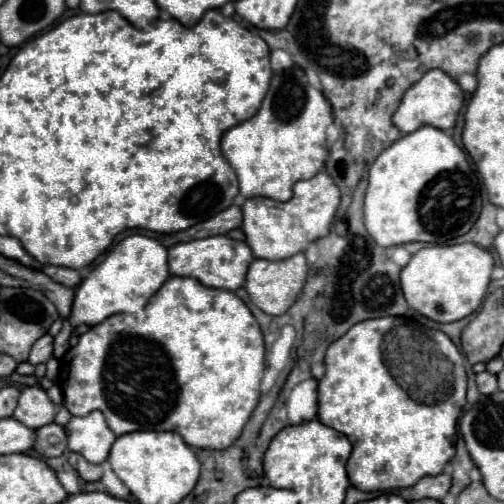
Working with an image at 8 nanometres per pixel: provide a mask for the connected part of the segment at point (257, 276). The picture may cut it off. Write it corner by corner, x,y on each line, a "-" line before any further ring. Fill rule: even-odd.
296,254
286,260
278,260
278,262
252,260
248,268
248,276
246,276
246,292
254,306
264,310
266,314
280,316
294,304
298,292
302,290
306,282
306,274
308,274
308,264
306,264
304,254

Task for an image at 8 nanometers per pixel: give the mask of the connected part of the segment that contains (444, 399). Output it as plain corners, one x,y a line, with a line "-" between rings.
384,316
384,318
372,318
364,320
360,324
354,324
342,338
334,340
326,350
326,374
318,382
318,420
336,432
348,436
352,442
352,454
346,464
348,478
352,486
364,490
364,492
390,492
390,490
402,490
416,484
422,476
436,476
442,474
446,462
454,456
454,436
456,436
456,422
458,416
466,404
466,368
460,350
452,344
452,340
440,332
440,330
428,330
428,328
414,328
408,318
398,316

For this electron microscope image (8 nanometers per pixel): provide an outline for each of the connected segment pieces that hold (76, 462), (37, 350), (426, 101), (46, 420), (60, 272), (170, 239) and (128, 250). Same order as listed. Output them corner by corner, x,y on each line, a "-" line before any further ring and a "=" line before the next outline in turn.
70,452
68,454
68,462
70,462
70,466
80,474
80,478
82,480
86,480
86,482
98,482
100,478
102,478
102,466
100,464
90,464
88,460
84,460
80,454
74,454
74,452
=
44,334
42,338
38,338
36,344
30,350
28,362
34,364
34,366
42,364
42,362
48,362
52,358
52,342
54,342
54,338
50,334
=
430,70
422,76
422,80
418,80
416,84
412,84
412,88
406,90
406,94
402,96
402,102
398,106
398,110
392,116
392,124
402,132
414,132
416,128
428,124
440,130
448,130
454,126
458,110
462,108
464,102
464,92
462,88
442,70
=
30,386
22,390
12,418
32,430
38,430
54,422
54,414
56,414
54,404
48,400
46,392
40,386
=
42,266
40,268
46,276
50,276
52,280
56,280
58,284
64,284
68,288
74,288
80,284
80,272
72,270
72,268
62,268
62,266
=
230,206
226,210
222,210
220,214
188,228
188,230
182,230
182,232
176,232
176,234
168,234
164,236
160,242
164,246
174,246
178,242
188,242
188,240
196,240
196,238
208,238
208,236
216,236
216,234
226,234
234,228
240,228
242,224
242,212
238,206
=
128,236
124,238
108,256
102,264
98,264
86,278
84,282
76,288
76,296
72,302
72,312
70,320
74,324
86,324
86,326
96,326
104,322
112,314
136,314
144,310
146,302
150,296
166,282
168,274
168,258
166,258
166,248
156,240
148,236

